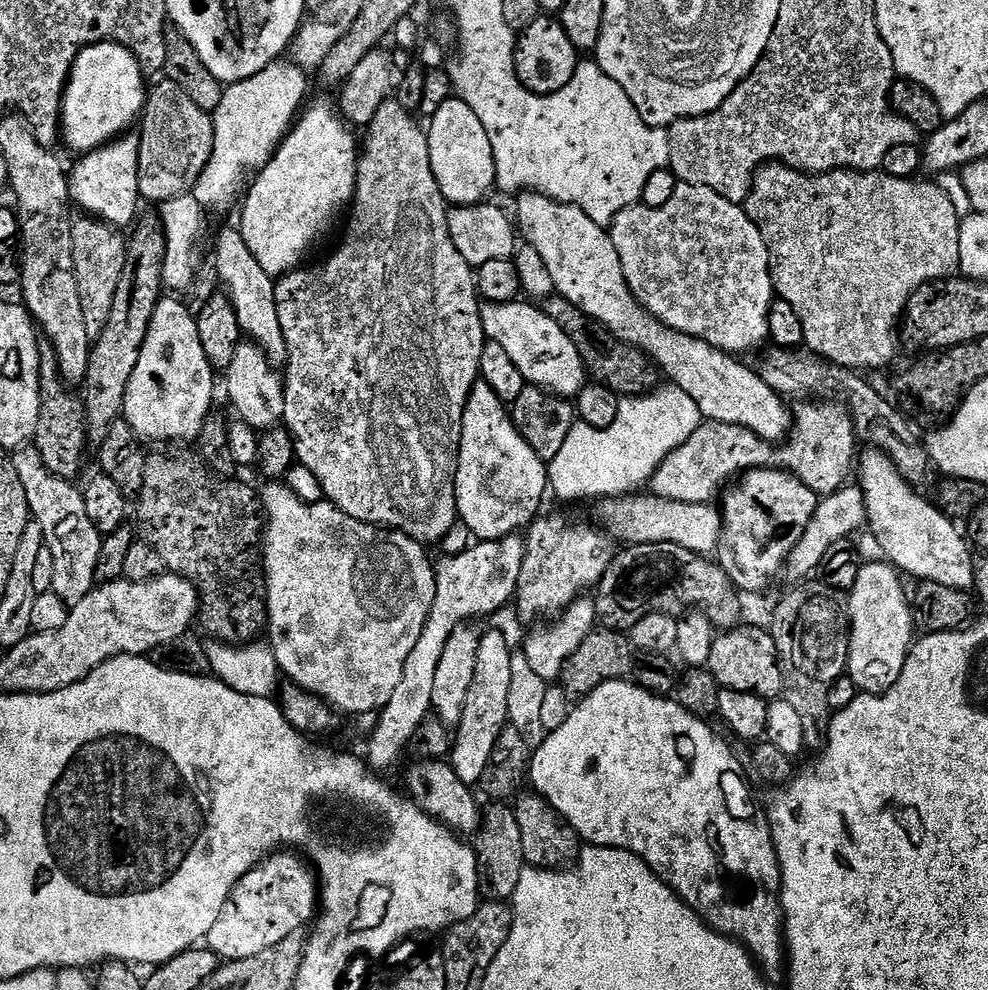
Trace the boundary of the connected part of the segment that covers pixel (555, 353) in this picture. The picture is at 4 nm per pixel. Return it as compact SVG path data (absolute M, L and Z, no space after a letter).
M532 302L520 303L481 303L480 318L485 337L491 343L502 346L502 350L506 350L510 362L514 362L522 378L531 387L547 392L550 396L575 398L585 386L586 373L574 342L566 338L562 326L558 326L554 318L546 318L543 307Z

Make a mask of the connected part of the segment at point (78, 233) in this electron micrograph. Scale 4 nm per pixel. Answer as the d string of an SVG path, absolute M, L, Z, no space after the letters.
M80 214L72 221L72 257L74 278L78 282L78 298L82 302L82 322L86 322L86 334L94 342L110 318L110 306L114 306L114 294L126 266L128 246L123 236L111 224L96 217Z

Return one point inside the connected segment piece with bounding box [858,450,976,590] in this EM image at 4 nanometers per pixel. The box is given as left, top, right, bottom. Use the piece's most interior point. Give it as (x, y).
(918, 538)

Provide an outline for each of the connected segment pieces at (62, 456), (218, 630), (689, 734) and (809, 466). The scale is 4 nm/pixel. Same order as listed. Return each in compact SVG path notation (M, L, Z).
M44 342L40 345L40 409L38 426L34 437L34 447L42 458L46 470L50 470L63 480L75 481L80 467L84 464L84 448L88 441L88 423L84 413L84 402L76 396L71 387L65 384L58 370L58 358L52 345Z
M152 450L147 453L144 461L144 485L140 495L134 504L134 520L140 523L140 532L143 543L149 544L162 558L165 569L171 575L181 576L196 587L196 595L200 597L198 609L198 624L201 624L206 631L212 635L213 641L230 644L233 646L243 646L251 644L261 639L262 633L268 626L268 597L264 595L264 570L262 567L262 541L264 539L264 529L266 527L265 517L262 515L262 500L252 488L247 488L244 484L239 484L236 478L221 478L204 463L203 459L195 451L192 452L164 452L168 450Z
M628 678L622 680L611 680L602 686L598 686L592 693L585 696L583 700L579 701L579 703L577 703L575 707L569 711L566 722L562 722L562 726L558 726L558 730L554 730L553 732L545 735L542 746L535 749L530 756L530 784L533 784L533 786L536 787L533 788L535 795L542 797L542 799L545 800L545 802L549 804L549 806L551 806L556 813L558 813L558 815L560 815L561 820L563 820L565 824L569 824L572 827L572 829L576 832L576 835L580 837L581 841L583 841L585 845L595 846L597 848L621 848L627 852L634 853L635 856L638 856L640 859L644 860L645 863L648 864L649 868L655 872L657 878L664 881L664 883L667 884L668 887L671 888L672 891L675 892L676 895L679 896L689 908L695 910L697 916L699 916L700 919L712 929L712 931L718 932L720 935L726 936L730 940L735 940L736 943L742 948L747 948L752 959L756 961L757 965L759 965L759 967L763 969L765 973L776 972L779 970L779 968L781 971L786 964L786 945L783 938L784 926L782 923L782 909L780 906L780 863L776 857L776 848L772 845L771 831L769 831L767 827L761 826L761 828L759 828L759 826L756 825L756 808L754 805L752 805L752 792L750 789L748 789L748 787L750 787L749 781L746 779L742 771L742 764L738 759L738 756L736 760L735 754L728 749L728 742L729 741L725 739L725 737L716 735L711 723L705 722L703 719L701 719L701 717L690 714L684 707L676 703L675 699L655 696L654 693L647 692L647 690L641 688L639 684Z
M800 402L795 407L790 439L780 446L785 448L777 452L769 441L760 439L745 428L733 424L701 423L700 428L694 430L682 446L678 446L678 450L671 452L658 465L650 481L651 495L686 504L712 504L716 491L718 496L729 481L741 475L742 470L773 466L797 476L817 497L837 492L849 483L848 475L851 472L853 475L854 461L858 456L858 436L852 415L839 402Z

